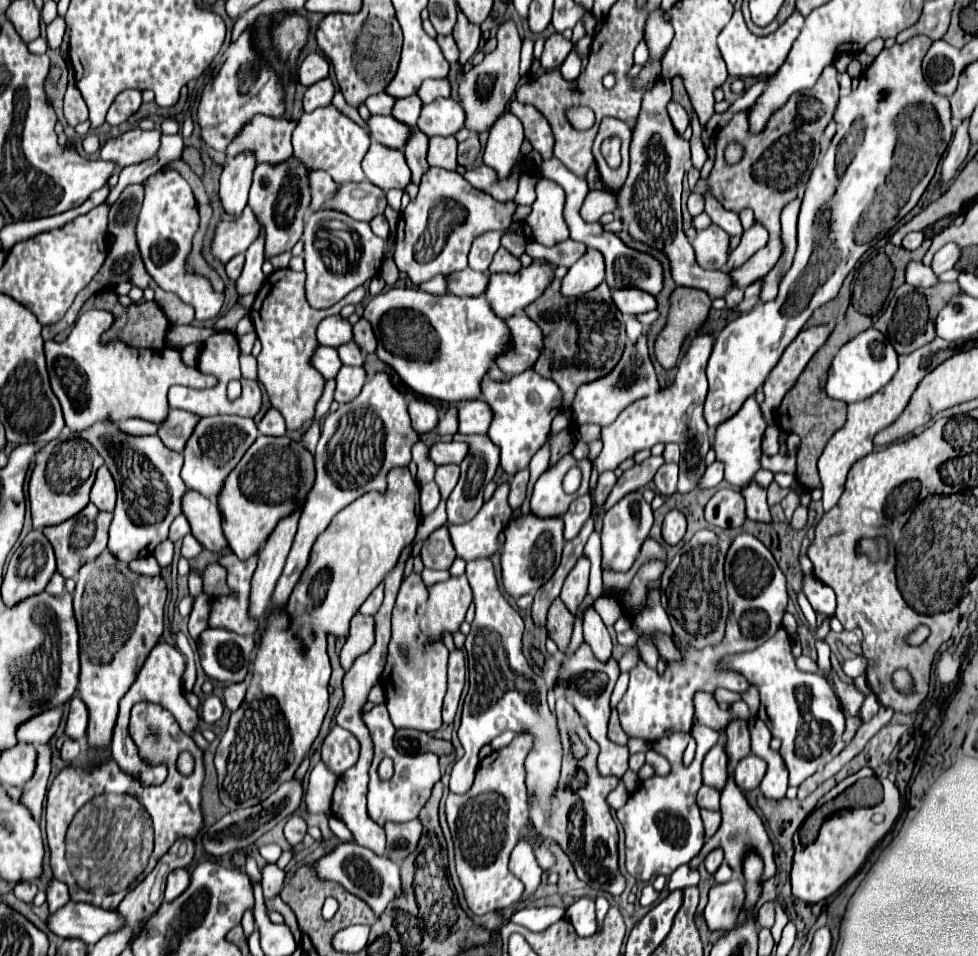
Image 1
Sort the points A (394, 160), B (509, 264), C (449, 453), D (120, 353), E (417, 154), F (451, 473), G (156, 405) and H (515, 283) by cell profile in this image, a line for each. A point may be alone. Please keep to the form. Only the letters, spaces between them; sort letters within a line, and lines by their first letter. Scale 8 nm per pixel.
A
B
C
D G
E
F
H

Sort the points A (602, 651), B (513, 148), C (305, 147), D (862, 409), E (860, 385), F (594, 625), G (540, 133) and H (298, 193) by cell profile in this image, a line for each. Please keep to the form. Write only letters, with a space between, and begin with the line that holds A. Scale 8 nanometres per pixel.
A F
B
C
D
E
G
H

